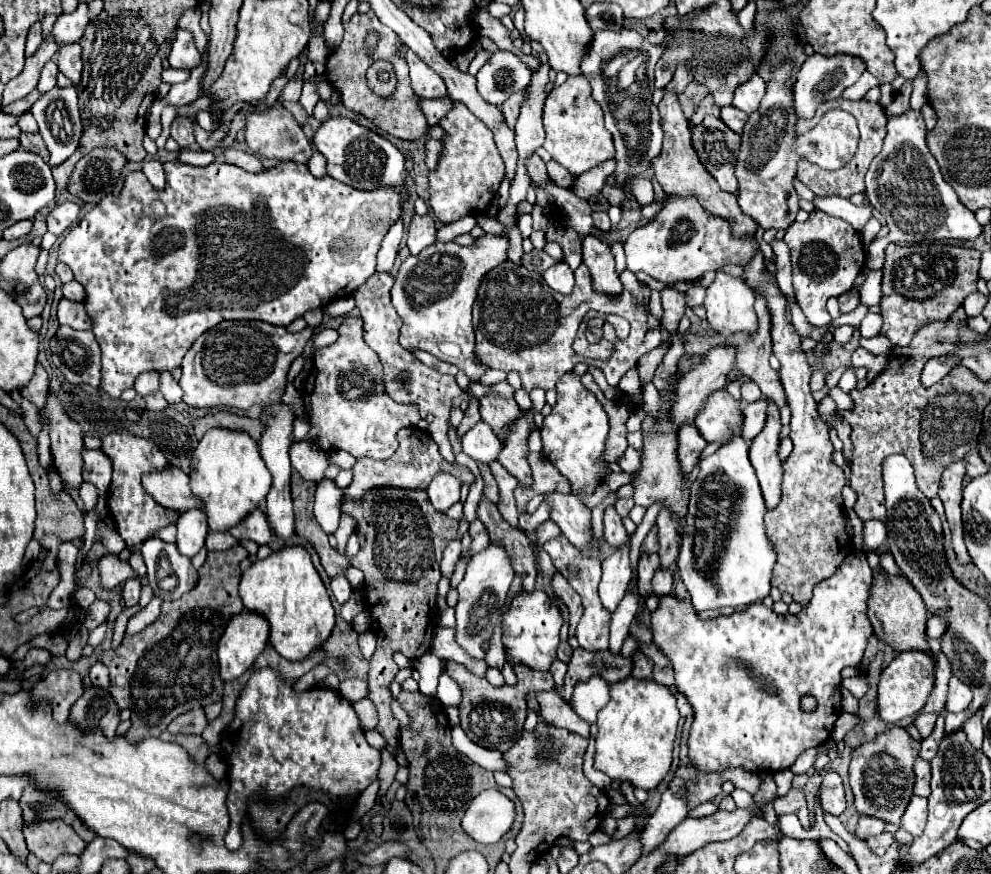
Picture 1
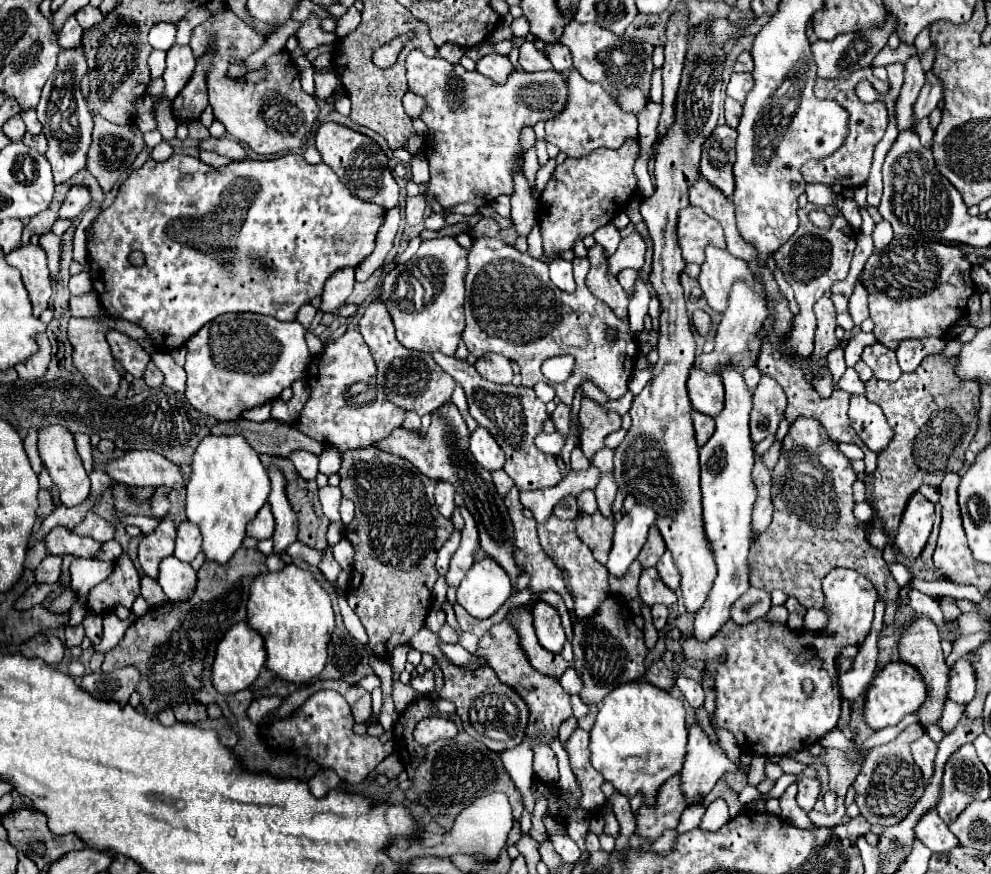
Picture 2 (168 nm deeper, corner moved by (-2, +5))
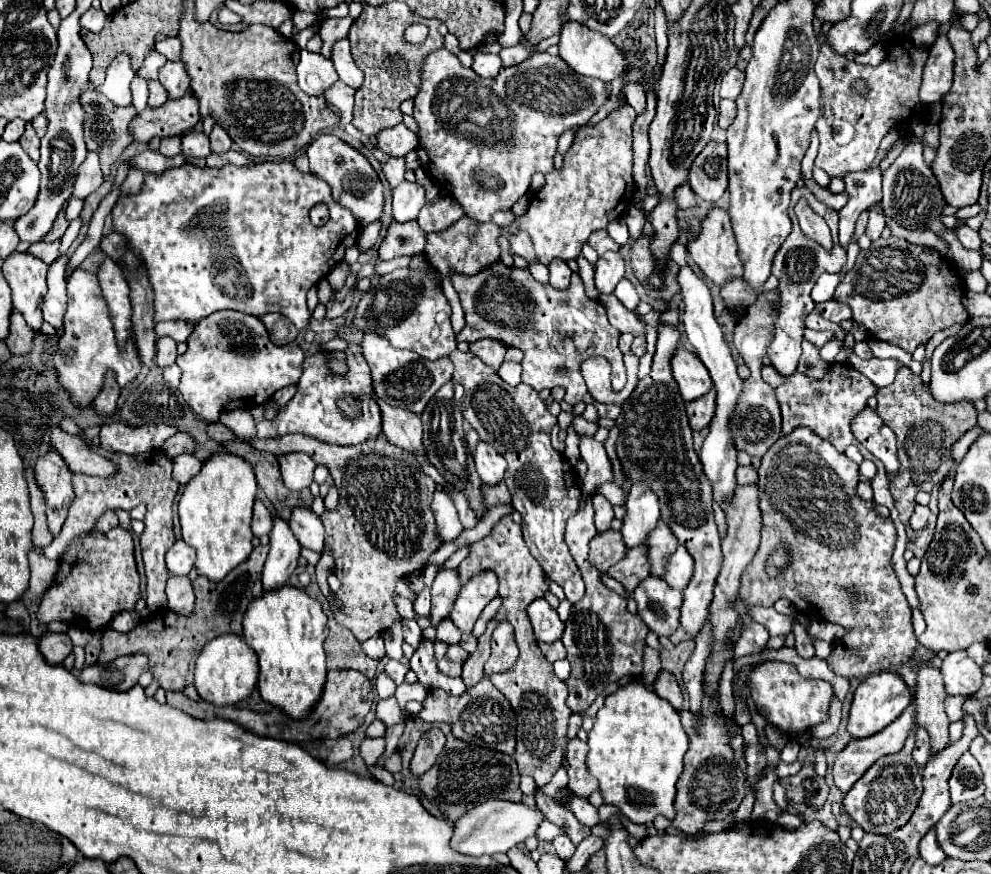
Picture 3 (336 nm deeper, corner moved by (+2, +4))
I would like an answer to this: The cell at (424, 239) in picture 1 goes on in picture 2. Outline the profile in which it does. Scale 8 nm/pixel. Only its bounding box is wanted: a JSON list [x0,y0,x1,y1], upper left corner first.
[404,194,426,226]

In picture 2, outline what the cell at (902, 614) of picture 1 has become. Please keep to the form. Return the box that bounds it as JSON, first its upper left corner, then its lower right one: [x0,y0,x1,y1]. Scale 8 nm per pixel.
[900,614,948,726]

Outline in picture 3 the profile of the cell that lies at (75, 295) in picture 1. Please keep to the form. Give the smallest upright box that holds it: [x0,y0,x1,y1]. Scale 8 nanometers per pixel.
[54,269,142,403]

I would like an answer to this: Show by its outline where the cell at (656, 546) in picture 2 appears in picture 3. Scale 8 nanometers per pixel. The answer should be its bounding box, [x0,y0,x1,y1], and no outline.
[608,545,650,593]

